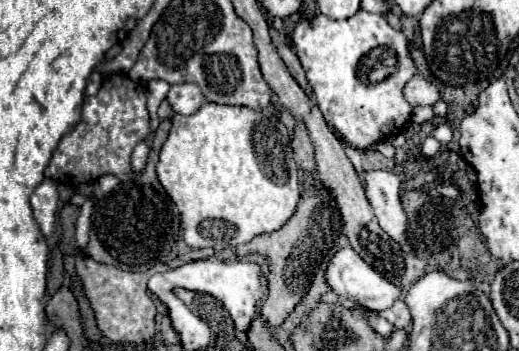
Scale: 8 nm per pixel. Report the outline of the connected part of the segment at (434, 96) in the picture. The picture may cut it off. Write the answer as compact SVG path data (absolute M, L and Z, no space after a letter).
M416 75L406 83L404 97L412 107L416 107L416 105L434 105L436 101L442 99L442 93L434 83L424 79L422 75Z

